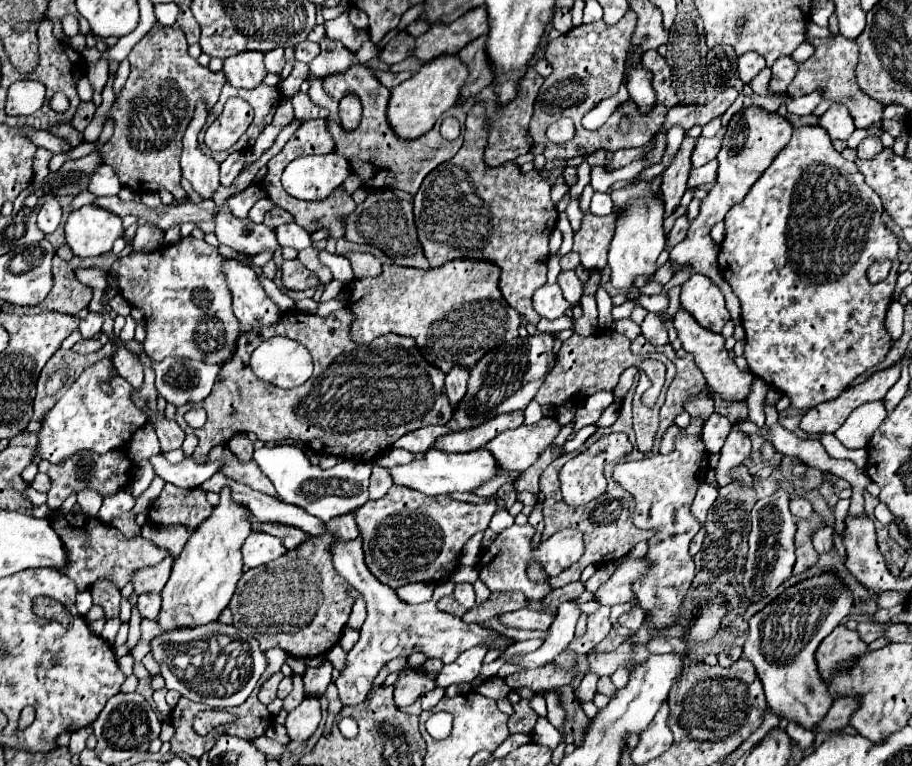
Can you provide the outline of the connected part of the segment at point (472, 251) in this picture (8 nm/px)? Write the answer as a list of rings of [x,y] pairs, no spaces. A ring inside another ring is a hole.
[[[475,105],[467,115],[465,141],[459,153],[431,171],[413,197],[417,235],[431,267],[441,267],[453,259],[477,259],[497,265],[501,269],[501,295],[527,323],[537,325],[541,317],[533,309],[531,297],[547,281],[547,241],[559,213],[551,201],[549,181],[537,171],[523,175],[515,163],[495,169],[483,167],[485,143],[485,107]]]

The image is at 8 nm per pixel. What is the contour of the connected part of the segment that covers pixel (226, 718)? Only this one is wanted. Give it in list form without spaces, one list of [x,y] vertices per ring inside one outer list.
[[[211,709],[211,711],[201,711],[201,713],[197,713],[195,719],[193,719],[193,729],[195,729],[195,733],[199,733],[199,735],[207,735],[211,729],[215,729],[215,727],[219,727],[219,725],[225,725],[225,723],[231,723],[231,721],[235,721],[235,719],[237,719],[237,717],[231,715],[231,713],[227,713],[227,711],[215,711],[215,709]]]

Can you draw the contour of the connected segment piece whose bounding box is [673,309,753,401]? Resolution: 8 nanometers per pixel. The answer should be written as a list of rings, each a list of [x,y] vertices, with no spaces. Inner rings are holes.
[[[679,309],[673,315],[673,327],[681,341],[681,347],[693,355],[695,365],[701,369],[711,393],[717,393],[725,401],[745,401],[749,397],[749,391],[753,385],[753,375],[749,371],[741,371],[735,365],[735,361],[727,355],[725,339],[719,333],[711,333],[711,331],[703,329],[691,315],[687,315],[685,309]]]

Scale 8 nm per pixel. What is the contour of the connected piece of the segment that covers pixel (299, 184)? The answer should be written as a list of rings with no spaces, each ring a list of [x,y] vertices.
[[[335,153],[299,157],[283,171],[283,189],[303,201],[321,201],[351,175],[347,161]]]

